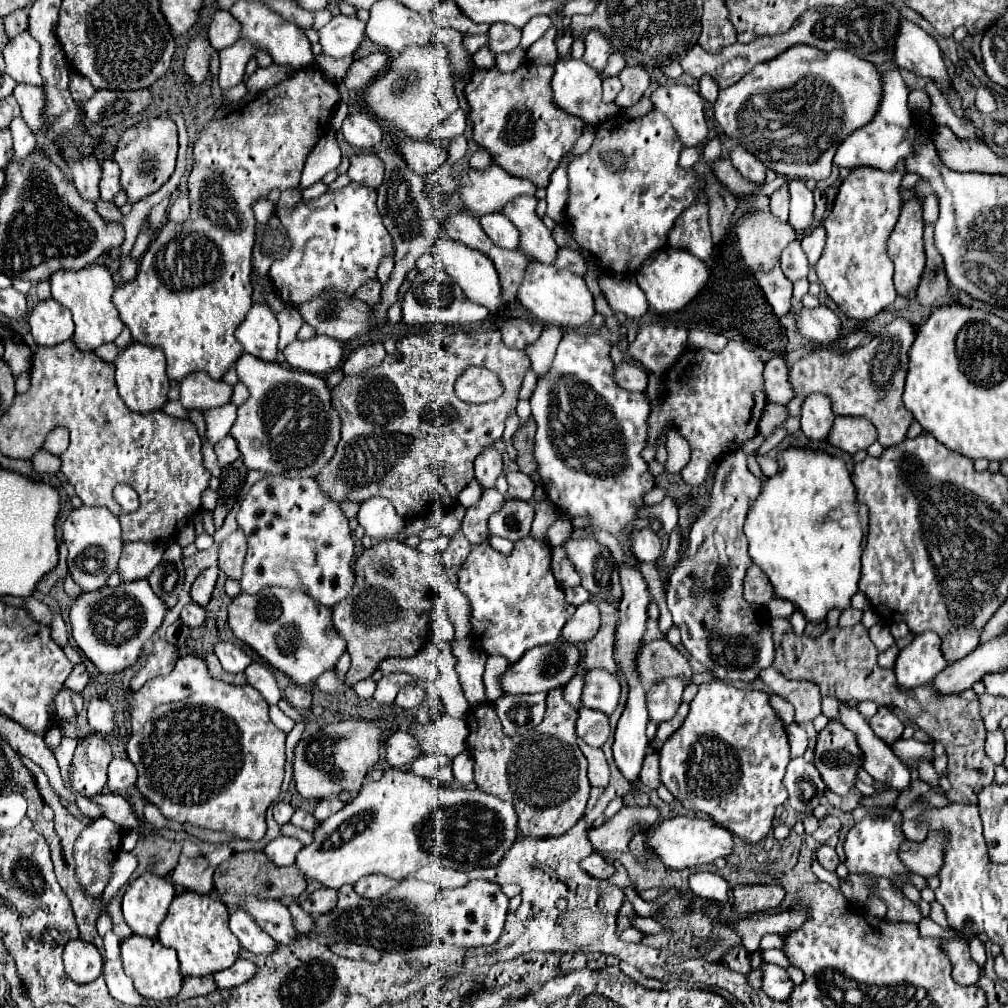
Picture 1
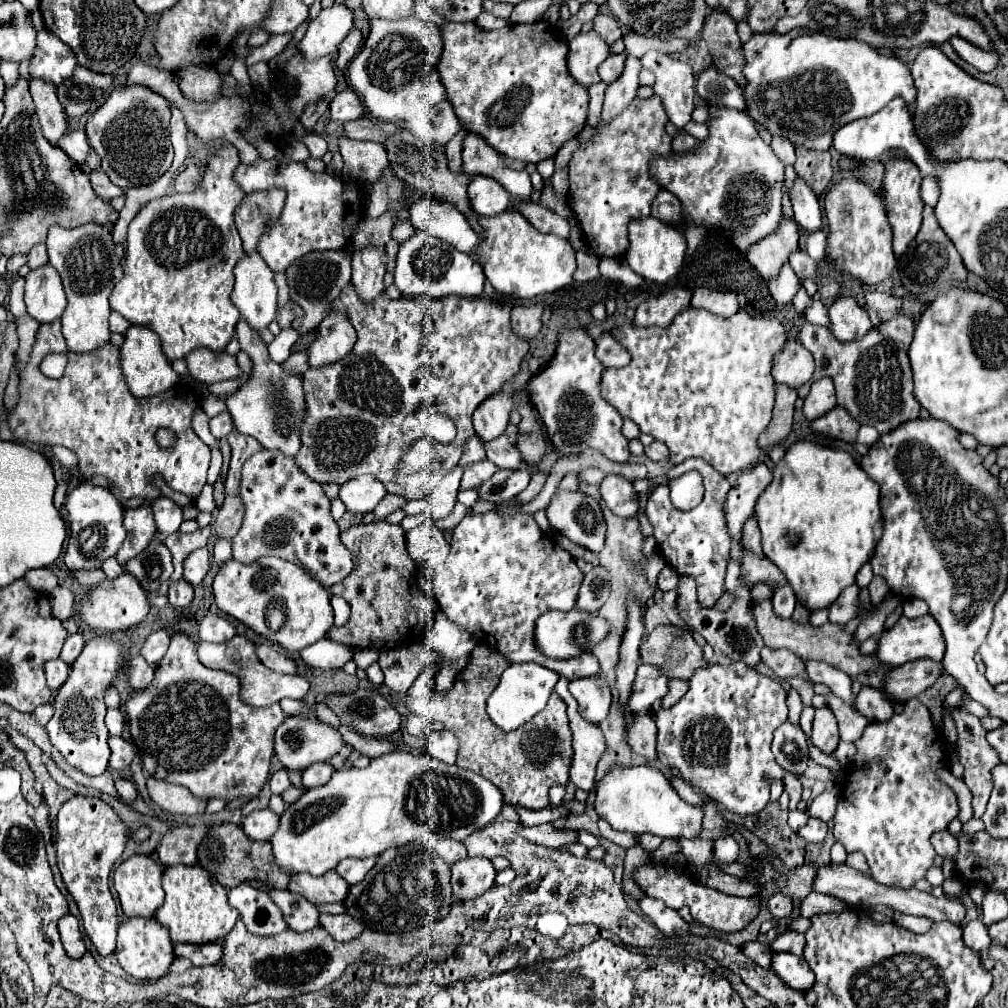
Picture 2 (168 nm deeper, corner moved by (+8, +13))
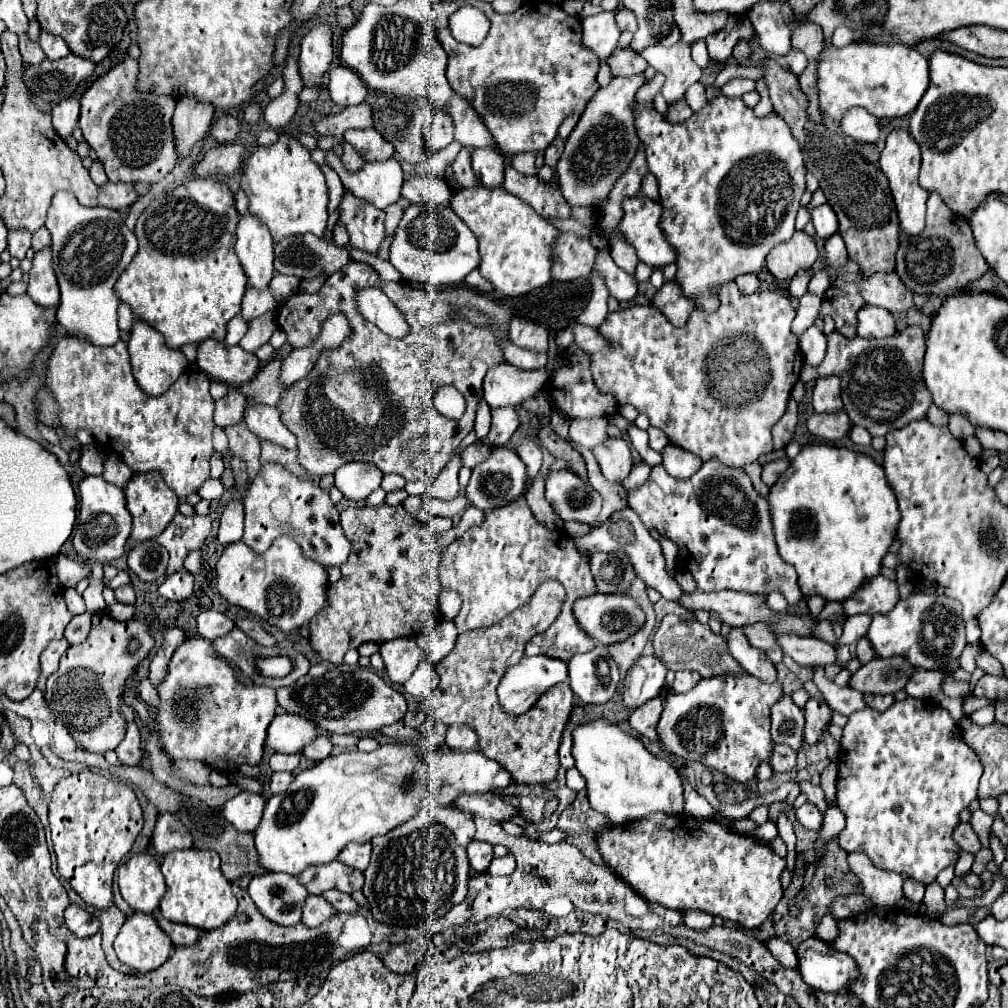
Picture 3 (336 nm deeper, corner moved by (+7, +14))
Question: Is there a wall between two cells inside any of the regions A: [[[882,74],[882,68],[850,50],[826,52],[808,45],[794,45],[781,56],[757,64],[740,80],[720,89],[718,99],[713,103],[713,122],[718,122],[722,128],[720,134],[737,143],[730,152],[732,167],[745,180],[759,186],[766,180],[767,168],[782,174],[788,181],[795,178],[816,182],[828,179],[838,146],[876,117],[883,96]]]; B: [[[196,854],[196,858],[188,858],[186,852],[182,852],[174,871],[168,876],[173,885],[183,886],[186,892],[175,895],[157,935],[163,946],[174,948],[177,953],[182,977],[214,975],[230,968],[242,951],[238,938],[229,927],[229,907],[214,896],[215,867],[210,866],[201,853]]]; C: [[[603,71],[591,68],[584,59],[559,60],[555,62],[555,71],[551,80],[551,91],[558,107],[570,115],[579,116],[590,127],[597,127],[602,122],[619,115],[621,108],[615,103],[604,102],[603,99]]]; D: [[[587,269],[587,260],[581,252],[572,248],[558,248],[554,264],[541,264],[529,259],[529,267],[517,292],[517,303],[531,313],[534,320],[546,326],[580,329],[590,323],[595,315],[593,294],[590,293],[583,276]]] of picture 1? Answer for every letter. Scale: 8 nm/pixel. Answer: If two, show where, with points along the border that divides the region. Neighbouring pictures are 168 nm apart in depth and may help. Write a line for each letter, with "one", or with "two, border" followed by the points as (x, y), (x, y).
A: two, border (737, 144), (739, 143), (747, 151), (753, 153), (767, 167)
B: two, border (186, 890), (190, 889), (200, 894), (212, 892)
C: one
D: two, border (552, 265), (567, 270), (582, 276)

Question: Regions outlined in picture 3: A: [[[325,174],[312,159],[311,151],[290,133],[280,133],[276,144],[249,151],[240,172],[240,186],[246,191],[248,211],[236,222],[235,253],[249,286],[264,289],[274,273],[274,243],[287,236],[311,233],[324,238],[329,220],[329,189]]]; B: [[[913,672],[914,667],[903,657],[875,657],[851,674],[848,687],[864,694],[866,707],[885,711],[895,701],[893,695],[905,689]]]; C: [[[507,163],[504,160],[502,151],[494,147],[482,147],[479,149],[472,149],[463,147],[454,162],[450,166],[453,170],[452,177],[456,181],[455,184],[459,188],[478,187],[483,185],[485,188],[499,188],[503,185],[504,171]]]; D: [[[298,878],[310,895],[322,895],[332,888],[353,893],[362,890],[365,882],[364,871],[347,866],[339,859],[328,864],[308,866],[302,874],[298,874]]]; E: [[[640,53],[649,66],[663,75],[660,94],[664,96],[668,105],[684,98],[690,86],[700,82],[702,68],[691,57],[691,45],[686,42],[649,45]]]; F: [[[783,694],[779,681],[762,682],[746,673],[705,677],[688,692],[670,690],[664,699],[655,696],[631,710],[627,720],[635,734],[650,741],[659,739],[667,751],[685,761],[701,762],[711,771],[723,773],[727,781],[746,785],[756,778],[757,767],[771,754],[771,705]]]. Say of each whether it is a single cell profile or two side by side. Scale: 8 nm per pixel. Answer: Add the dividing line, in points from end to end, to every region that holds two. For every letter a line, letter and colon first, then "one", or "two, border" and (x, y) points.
A: two, border (248, 211), (257, 215), (265, 223), (274, 242)
B: two, border (864, 694), (890, 693), (892, 695)
C: two, border (471, 150), (470, 161), (472, 170), (482, 184)
D: one
E: one
F: two, border (664, 699), (662, 711), (656, 725), (658, 738)

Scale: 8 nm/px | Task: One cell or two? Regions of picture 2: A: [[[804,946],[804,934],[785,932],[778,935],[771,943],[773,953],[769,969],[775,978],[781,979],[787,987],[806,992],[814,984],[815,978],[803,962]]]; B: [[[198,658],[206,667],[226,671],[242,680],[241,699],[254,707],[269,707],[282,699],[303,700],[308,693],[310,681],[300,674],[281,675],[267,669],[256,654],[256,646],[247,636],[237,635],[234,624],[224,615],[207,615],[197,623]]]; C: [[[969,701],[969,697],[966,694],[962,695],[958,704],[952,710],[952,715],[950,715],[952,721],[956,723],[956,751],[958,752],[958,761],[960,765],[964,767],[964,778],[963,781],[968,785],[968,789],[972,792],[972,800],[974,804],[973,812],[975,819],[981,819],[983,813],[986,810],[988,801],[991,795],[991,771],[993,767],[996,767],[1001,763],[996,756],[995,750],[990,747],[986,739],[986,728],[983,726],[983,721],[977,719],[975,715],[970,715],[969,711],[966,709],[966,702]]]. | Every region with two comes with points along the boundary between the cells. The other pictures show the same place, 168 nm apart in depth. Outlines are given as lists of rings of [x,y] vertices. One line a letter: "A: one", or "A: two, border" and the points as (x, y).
A: two, border (773, 952), (785, 951), (801, 957)
B: two, border (236, 635), (226, 642), (215, 643), (201, 639), (198, 640)
C: one

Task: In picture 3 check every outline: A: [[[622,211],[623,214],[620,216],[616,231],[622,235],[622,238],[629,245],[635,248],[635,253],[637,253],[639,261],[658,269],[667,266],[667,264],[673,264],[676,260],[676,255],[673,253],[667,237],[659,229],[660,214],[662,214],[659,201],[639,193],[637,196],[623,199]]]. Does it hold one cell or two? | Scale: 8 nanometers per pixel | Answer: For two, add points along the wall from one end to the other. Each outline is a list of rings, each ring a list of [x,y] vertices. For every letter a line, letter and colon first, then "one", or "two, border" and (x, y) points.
A: one

